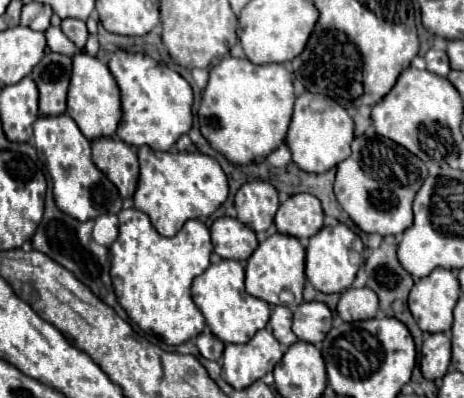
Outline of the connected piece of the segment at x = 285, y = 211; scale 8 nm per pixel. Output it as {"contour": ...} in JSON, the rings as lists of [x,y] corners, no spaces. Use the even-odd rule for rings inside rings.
{"contour":[[[297,193],[289,197],[285,203],[281,203],[275,225],[279,233],[291,235],[291,237],[313,237],[323,229],[323,207],[321,201],[315,195],[309,193]]]}

